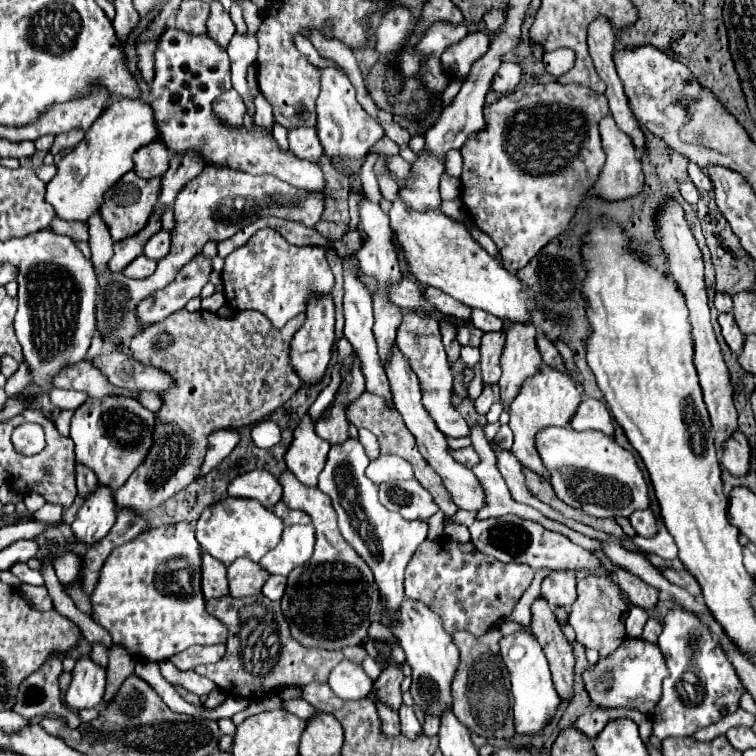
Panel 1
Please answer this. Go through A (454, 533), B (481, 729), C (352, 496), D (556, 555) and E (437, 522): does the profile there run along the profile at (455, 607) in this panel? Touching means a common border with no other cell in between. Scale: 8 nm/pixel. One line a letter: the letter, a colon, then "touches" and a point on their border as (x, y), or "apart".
A: touches (455, 540)
B: touches (481, 632)
C: touches (406, 567)
D: touches (499, 559)
E: touches (436, 539)

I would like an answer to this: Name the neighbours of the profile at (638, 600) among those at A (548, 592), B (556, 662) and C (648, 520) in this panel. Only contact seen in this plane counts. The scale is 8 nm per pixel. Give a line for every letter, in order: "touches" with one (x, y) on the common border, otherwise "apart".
A: apart
B: apart
C: apart

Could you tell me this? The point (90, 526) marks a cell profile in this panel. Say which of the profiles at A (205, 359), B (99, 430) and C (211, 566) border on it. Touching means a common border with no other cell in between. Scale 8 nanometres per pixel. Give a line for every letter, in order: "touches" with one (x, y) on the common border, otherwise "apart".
A: touches (115, 500)
B: touches (106, 485)
C: apart

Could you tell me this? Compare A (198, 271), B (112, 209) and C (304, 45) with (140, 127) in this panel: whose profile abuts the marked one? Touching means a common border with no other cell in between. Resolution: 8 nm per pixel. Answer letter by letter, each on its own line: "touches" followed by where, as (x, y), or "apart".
A: apart
B: touches (110, 187)
C: apart

